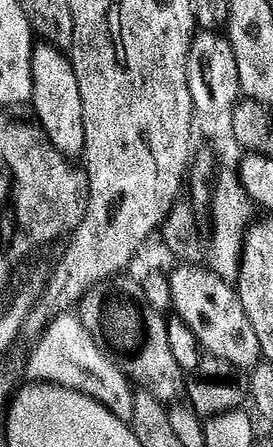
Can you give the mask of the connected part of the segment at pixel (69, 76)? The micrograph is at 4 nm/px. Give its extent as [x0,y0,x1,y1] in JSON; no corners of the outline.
[30,42,85,157]

